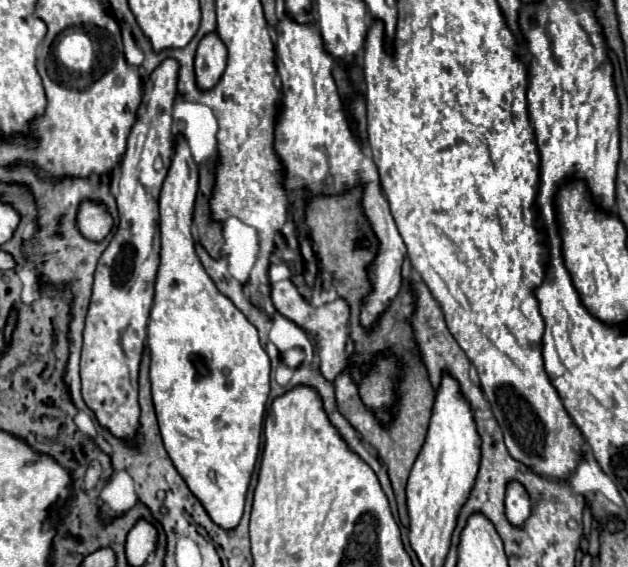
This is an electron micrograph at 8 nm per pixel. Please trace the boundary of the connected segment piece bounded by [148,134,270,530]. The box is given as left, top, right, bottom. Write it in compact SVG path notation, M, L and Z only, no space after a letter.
M178 134L172 164L160 194L162 250L156 276L154 306L148 322L148 352L152 358L150 380L156 416L168 456L172 458L180 476L186 480L188 488L204 504L210 518L218 526L230 530L238 526L242 518L244 496L260 450L262 422L270 392L270 360L266 350L260 346L258 330L224 294L218 292L194 252L192 212L196 192L198 166L188 150L186 138Z

